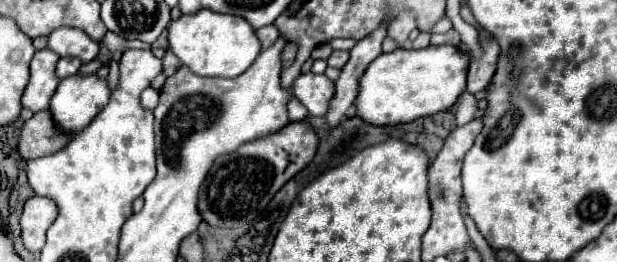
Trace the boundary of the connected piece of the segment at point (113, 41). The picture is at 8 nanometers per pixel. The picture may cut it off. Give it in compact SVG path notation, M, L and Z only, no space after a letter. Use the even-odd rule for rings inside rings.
M106 33L104 37L104 45L110 49L110 53L124 53L128 49L150 49L148 43L142 43L139 39L128 40L123 37L118 37L118 35L112 35L112 33Z

